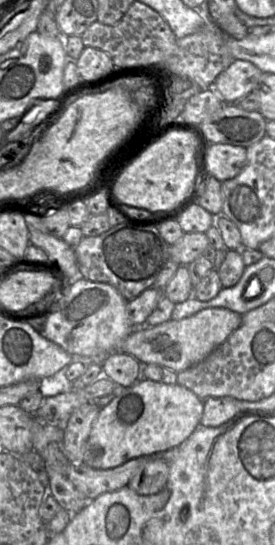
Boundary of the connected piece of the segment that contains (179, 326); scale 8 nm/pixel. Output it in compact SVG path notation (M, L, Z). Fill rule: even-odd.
M222 307L203 309L181 319L170 319L156 326L136 327L121 342L121 351L135 357L141 364L158 364L176 373L206 359L242 324L242 315Z

